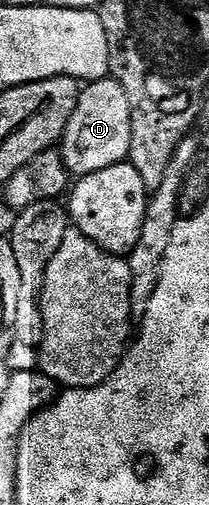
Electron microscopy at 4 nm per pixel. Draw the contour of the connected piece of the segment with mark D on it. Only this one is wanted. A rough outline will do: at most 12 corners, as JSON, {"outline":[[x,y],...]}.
{"outline":[[112,79],[88,82],[59,142],[70,174],[120,165],[131,103]]}

